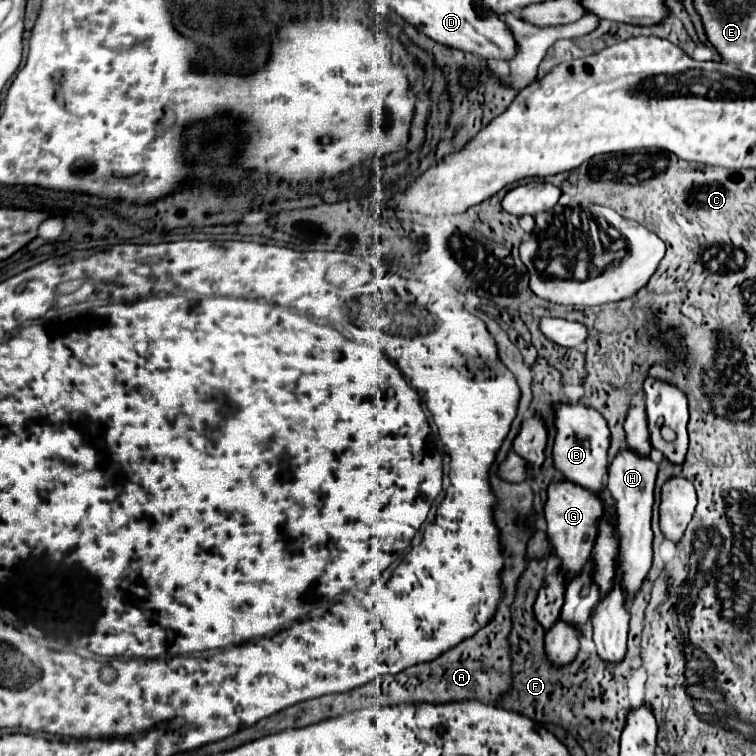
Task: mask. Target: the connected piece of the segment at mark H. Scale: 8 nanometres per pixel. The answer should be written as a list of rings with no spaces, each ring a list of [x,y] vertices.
[[[623,450],[615,456],[609,468],[607,488],[617,506],[617,532],[619,532],[619,574],[623,574],[623,590],[635,598],[639,586],[643,586],[645,576],[651,570],[653,560],[653,532],[651,532],[651,506],[653,506],[653,486],[657,476],[657,464],[643,458],[631,450]]]

